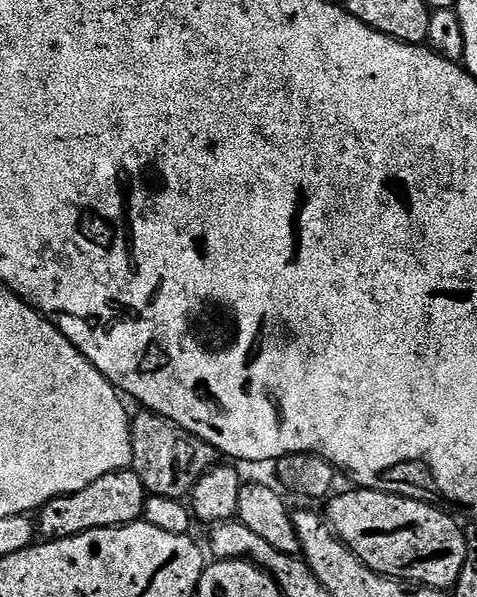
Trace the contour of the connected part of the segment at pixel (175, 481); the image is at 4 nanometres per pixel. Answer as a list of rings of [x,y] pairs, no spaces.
[[[139,411],[134,414],[131,423],[131,442],[133,443],[133,459],[131,468],[141,479],[152,497],[168,497],[183,499],[213,466],[220,464],[221,454],[205,439],[195,437],[172,421],[161,415]]]

